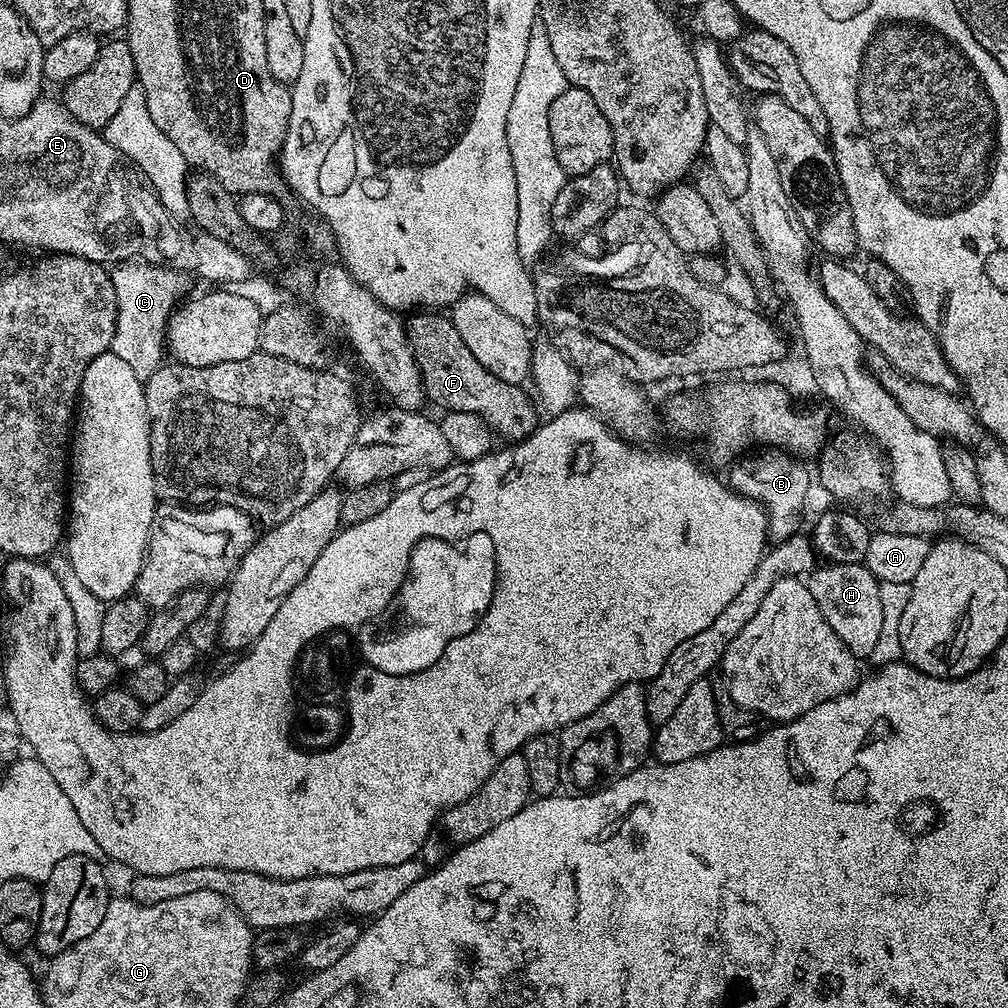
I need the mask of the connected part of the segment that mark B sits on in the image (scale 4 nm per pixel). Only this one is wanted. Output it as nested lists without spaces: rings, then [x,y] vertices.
[[[768,446],[763,450],[753,451],[747,458],[737,459],[727,469],[728,487],[746,498],[757,500],[767,512],[769,541],[788,540],[801,531],[800,515],[804,512],[804,499],[807,498],[808,487],[814,484],[814,480],[813,477],[812,480],[808,477],[807,470],[800,464],[803,463],[784,449]]]

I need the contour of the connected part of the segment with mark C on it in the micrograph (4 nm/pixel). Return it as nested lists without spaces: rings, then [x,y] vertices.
[[[127,262],[111,269],[115,292],[115,330],[110,350],[129,363],[130,370],[145,381],[163,363],[167,320],[190,288],[189,273],[171,266]]]

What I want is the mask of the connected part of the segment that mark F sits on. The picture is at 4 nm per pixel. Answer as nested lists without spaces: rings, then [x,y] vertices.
[[[416,310],[409,316],[412,317],[406,320],[408,345],[429,401],[433,400],[440,410],[478,414],[504,442],[524,440],[537,428],[538,408],[533,397],[528,397],[521,385],[502,382],[502,378],[490,374],[490,370],[470,354],[470,346],[462,342],[462,334],[458,334],[447,315],[436,310]]]

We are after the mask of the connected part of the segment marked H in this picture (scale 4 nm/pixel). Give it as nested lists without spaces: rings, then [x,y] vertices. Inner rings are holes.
[[[863,563],[830,564],[817,566],[807,573],[806,583],[810,594],[814,594],[814,602],[818,602],[818,610],[822,610],[822,618],[830,622],[834,634],[842,638],[846,650],[857,658],[871,657],[878,634],[882,634],[882,598],[878,598],[880,581],[870,574]]]

